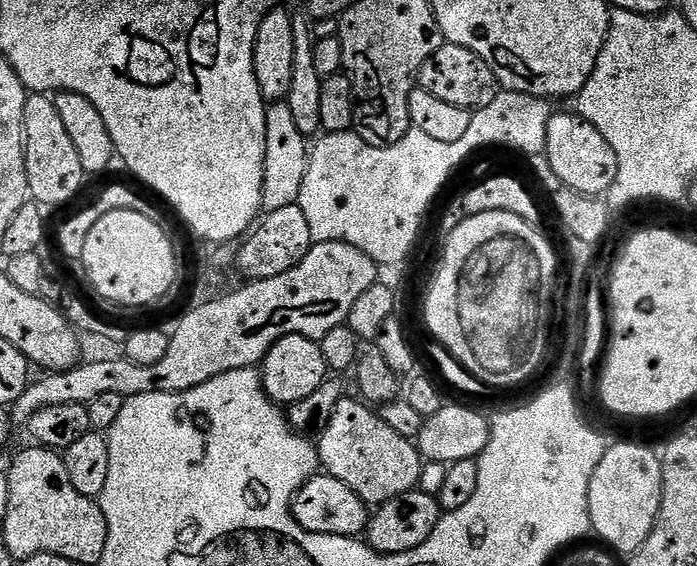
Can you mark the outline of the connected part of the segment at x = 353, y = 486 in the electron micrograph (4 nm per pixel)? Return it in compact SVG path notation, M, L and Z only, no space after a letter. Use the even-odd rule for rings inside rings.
M340 400L338 410L334 410L334 418L330 418L330 426L320 433L320 462L327 475L338 478L338 482L346 482L346 486L350 486L350 490L354 490L365 504L379 506L413 491L419 485L422 457L413 441L402 438L402 434L386 426L379 411L356 400Z

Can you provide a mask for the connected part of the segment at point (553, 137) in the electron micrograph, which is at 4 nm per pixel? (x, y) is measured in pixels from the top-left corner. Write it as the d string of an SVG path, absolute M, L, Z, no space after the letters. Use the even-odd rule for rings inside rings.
M557 111L553 115L544 152L558 178L582 195L603 197L614 186L614 178L618 178L618 158L614 158L610 142L606 142L606 138L602 138L602 134L598 134L598 130L575 111Z

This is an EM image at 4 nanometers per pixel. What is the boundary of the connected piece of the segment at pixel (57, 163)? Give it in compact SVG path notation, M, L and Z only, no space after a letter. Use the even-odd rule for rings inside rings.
M48 94L29 95L24 107L24 157L28 175L28 191L31 199L41 206L68 204L80 192L86 180L82 162L78 162L78 150L66 134L66 126L58 114L55 99Z

